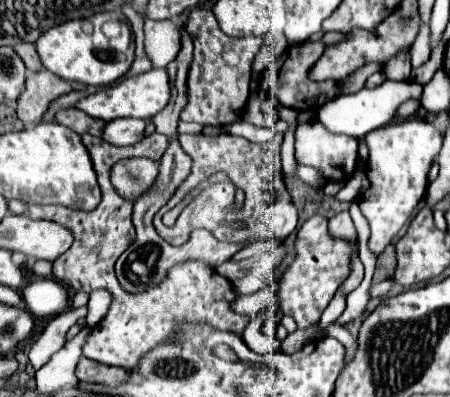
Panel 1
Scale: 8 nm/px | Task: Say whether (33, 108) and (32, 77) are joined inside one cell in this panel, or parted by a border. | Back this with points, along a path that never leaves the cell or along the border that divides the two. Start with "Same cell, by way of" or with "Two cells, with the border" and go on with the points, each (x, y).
Same cell, by way of (35, 93)

